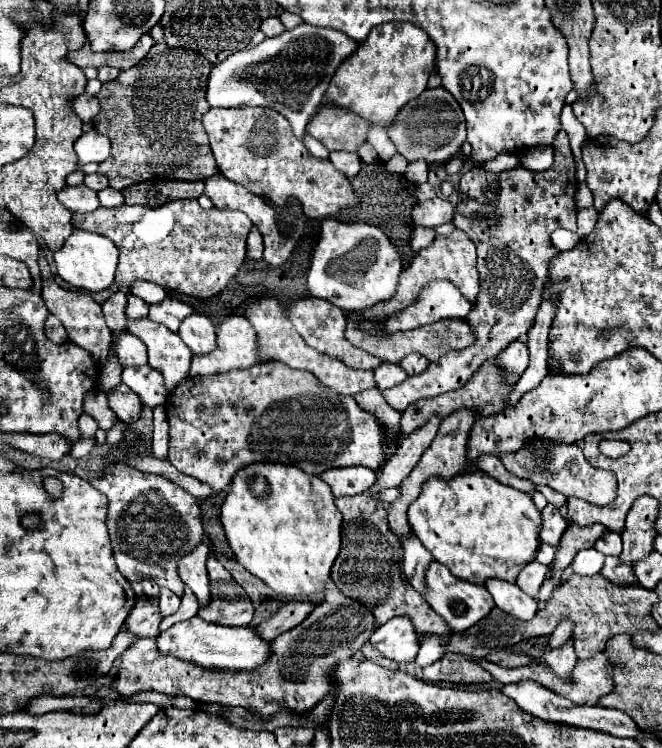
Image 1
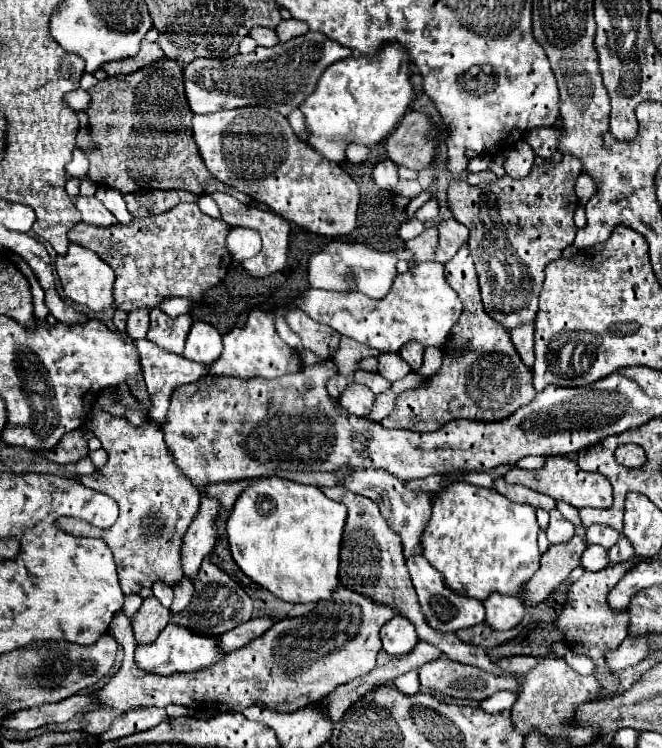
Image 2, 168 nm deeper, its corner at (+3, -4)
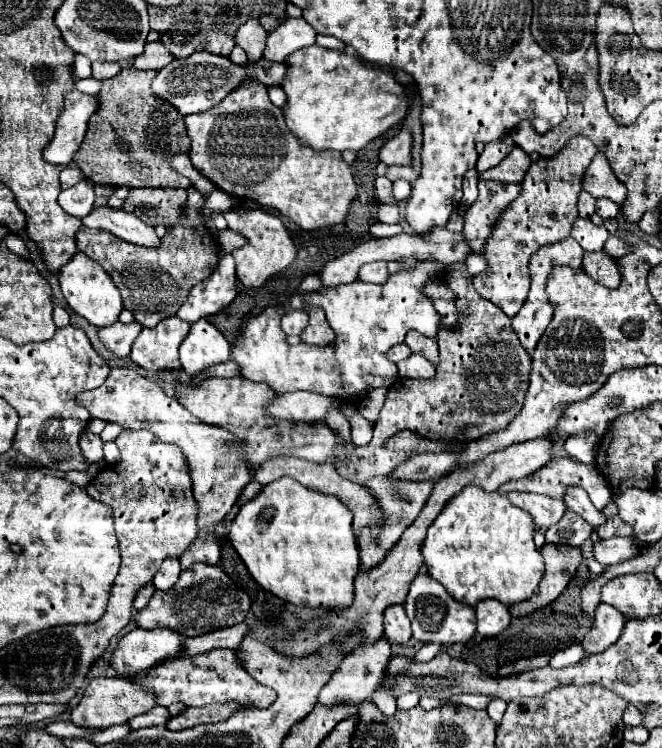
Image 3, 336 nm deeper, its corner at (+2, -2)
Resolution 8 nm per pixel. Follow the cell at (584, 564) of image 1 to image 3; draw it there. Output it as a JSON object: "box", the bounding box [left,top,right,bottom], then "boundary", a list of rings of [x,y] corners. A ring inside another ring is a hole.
{"box":[592,537,638,565],"boundary":[[[610,537],[604,541],[596,541],[592,551],[594,551],[594,559],[600,561],[602,565],[622,563],[638,555],[638,547],[632,543],[632,539],[626,537]]]}

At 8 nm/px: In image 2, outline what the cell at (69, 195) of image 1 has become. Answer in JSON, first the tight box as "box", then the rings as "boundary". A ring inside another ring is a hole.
{"box":[75,197,117,227],"boundary":[[[77,197],[75,207],[81,213],[83,223],[87,225],[95,225],[95,227],[109,227],[109,225],[117,225],[117,217],[95,197]]]}

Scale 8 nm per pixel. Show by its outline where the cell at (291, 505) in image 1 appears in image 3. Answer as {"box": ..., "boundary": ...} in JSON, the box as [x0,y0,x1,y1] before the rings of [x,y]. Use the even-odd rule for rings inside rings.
{"box":[230,477,360,607],"boundary":[[[282,477],[262,487],[262,493],[242,505],[230,527],[230,541],[248,567],[254,581],[282,601],[300,607],[344,607],[352,601],[354,577],[360,567],[360,553],[352,535],[352,513],[336,497],[312,491],[302,483]]]}

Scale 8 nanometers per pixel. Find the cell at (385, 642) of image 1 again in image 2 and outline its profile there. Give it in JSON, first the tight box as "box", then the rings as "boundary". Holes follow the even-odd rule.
{"box":[381,615,417,657],"boundary":[[[395,615],[381,627],[381,641],[383,641],[383,649],[389,655],[401,657],[401,655],[407,655],[415,647],[417,633],[415,633],[413,623],[407,617]]]}

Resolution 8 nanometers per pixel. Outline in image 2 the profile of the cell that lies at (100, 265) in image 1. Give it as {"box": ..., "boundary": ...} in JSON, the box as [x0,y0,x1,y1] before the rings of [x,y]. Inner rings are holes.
{"box":[57,245,113,311],"boundary":[[[69,245],[69,251],[61,257],[57,257],[57,275],[61,279],[65,295],[83,307],[89,307],[91,311],[105,311],[113,305],[113,269],[105,265],[93,251],[81,247],[81,245]]]}

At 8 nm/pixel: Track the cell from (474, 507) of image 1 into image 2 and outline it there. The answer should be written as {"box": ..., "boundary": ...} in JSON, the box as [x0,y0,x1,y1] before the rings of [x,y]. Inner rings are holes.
{"box":[421,481,539,599],"boundary":[[[453,481],[447,485],[433,501],[433,515],[425,525],[421,535],[421,553],[427,561],[441,573],[445,587],[463,597],[487,599],[491,593],[519,595],[523,585],[539,569],[539,549],[537,549],[539,525],[533,507],[511,503],[493,489],[483,489],[465,481]]]}

